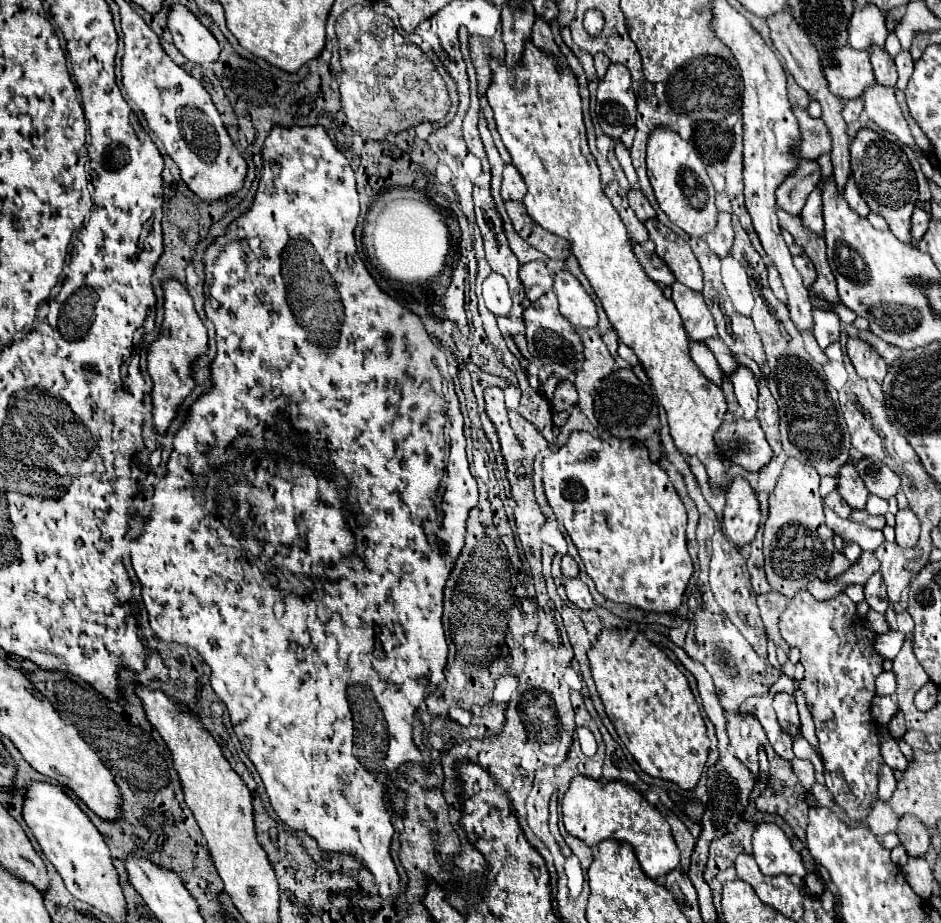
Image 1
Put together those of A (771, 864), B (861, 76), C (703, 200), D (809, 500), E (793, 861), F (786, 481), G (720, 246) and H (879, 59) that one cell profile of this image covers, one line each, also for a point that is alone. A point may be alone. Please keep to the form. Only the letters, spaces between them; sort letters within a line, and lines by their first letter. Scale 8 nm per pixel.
A E
B
C
D F
G
H

